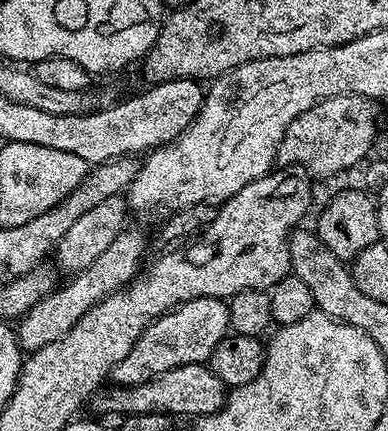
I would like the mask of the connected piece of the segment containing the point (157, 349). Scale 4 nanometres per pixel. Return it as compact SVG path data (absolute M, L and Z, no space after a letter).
M204 296L183 302L178 308L152 320L147 330L143 330L135 346L131 346L131 354L113 368L112 383L117 386L142 384L179 366L206 363L218 342L230 332L229 305L222 297Z

